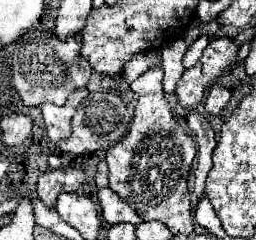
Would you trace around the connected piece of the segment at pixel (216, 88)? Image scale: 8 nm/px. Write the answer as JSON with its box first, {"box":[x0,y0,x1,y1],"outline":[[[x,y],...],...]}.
{"box":[203,83,231,115],"outline":[[[215,83],[215,85],[209,89],[203,107],[205,107],[205,111],[207,111],[209,115],[219,115],[221,109],[229,103],[229,99],[231,99],[231,91]]]}

